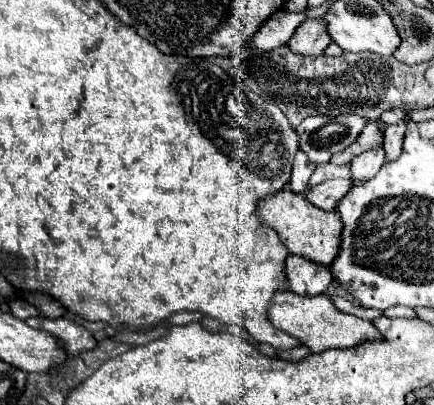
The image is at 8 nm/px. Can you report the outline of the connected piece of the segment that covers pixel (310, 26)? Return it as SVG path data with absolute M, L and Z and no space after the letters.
M321 18L305 20L291 40L287 42L289 50L303 56L321 56L323 50L329 46L329 36L325 32L325 24Z

